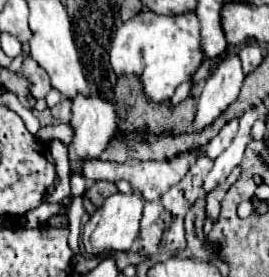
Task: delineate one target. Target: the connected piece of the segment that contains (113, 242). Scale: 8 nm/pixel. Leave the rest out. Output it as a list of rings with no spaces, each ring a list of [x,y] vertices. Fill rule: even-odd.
[[[133,192],[131,196],[127,194],[113,194],[105,198],[103,206],[97,208],[97,212],[89,218],[89,222],[83,226],[81,240],[83,248],[89,256],[99,256],[105,250],[115,250],[115,252],[129,252],[133,246],[133,240],[139,234],[139,220],[141,220],[141,210],[143,210],[143,196],[139,192]]]

